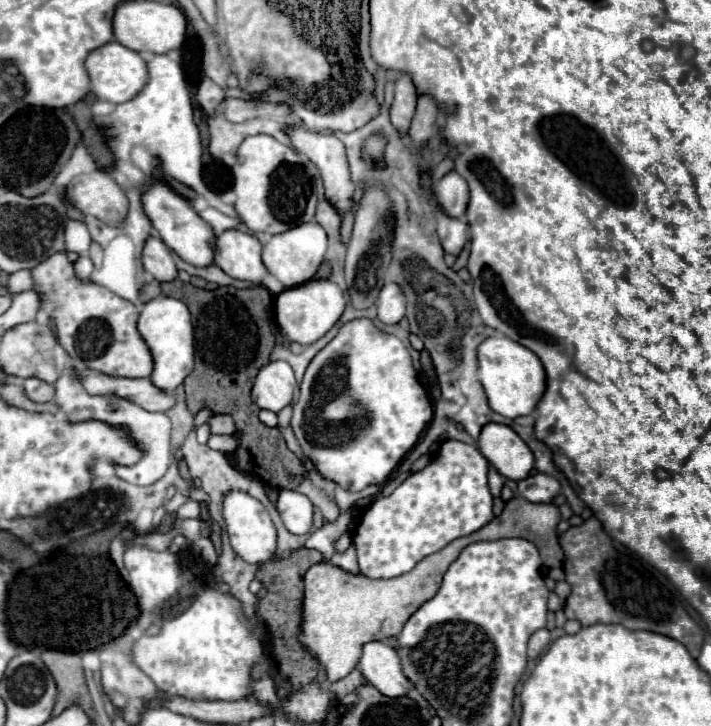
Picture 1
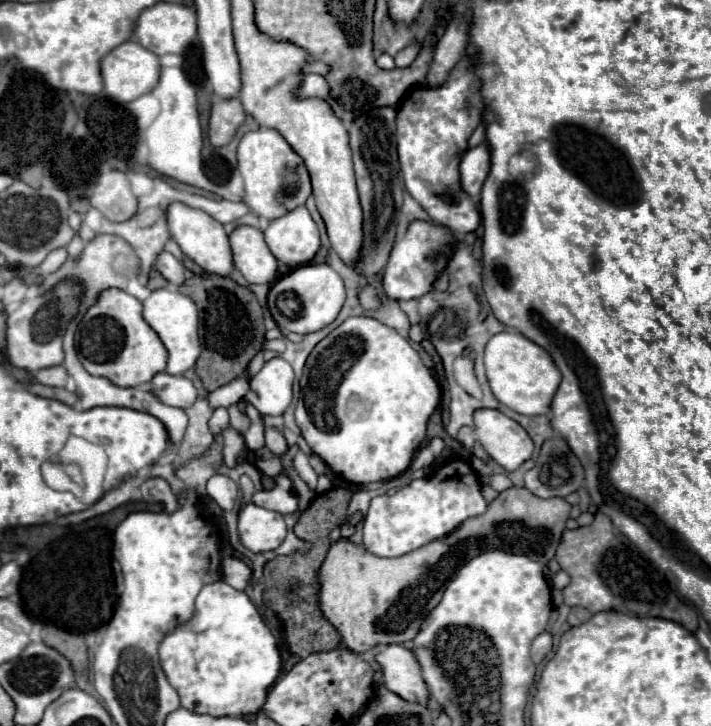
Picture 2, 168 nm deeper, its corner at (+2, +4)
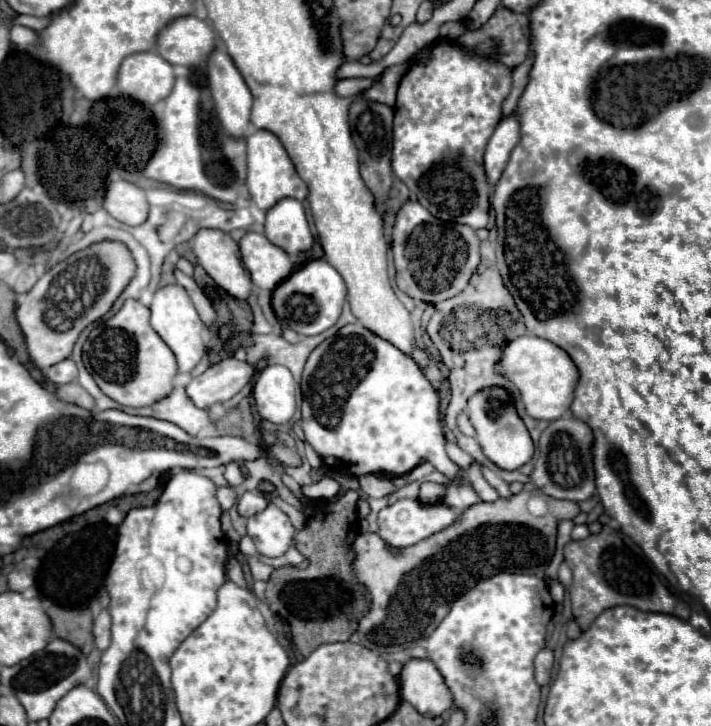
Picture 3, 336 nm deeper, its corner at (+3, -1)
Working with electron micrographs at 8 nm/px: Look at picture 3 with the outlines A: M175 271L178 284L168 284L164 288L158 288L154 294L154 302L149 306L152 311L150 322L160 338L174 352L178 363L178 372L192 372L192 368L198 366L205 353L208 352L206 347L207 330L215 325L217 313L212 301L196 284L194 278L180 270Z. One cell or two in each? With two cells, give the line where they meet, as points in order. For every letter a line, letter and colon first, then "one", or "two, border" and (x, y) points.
A: two, border (178, 284), (189, 295), (201, 322), (207, 329)

